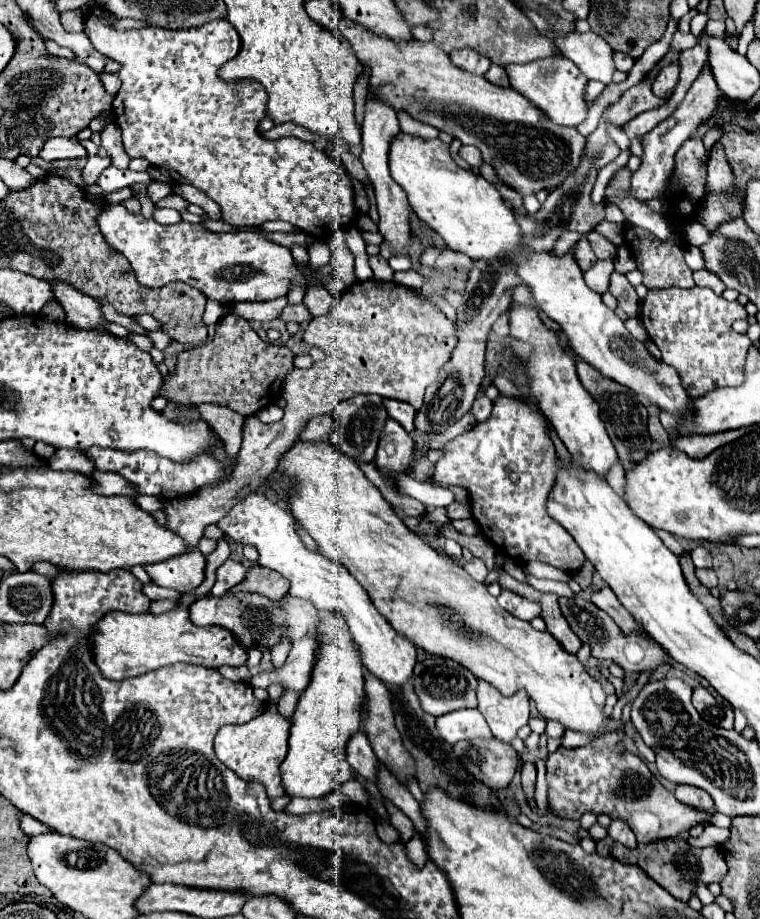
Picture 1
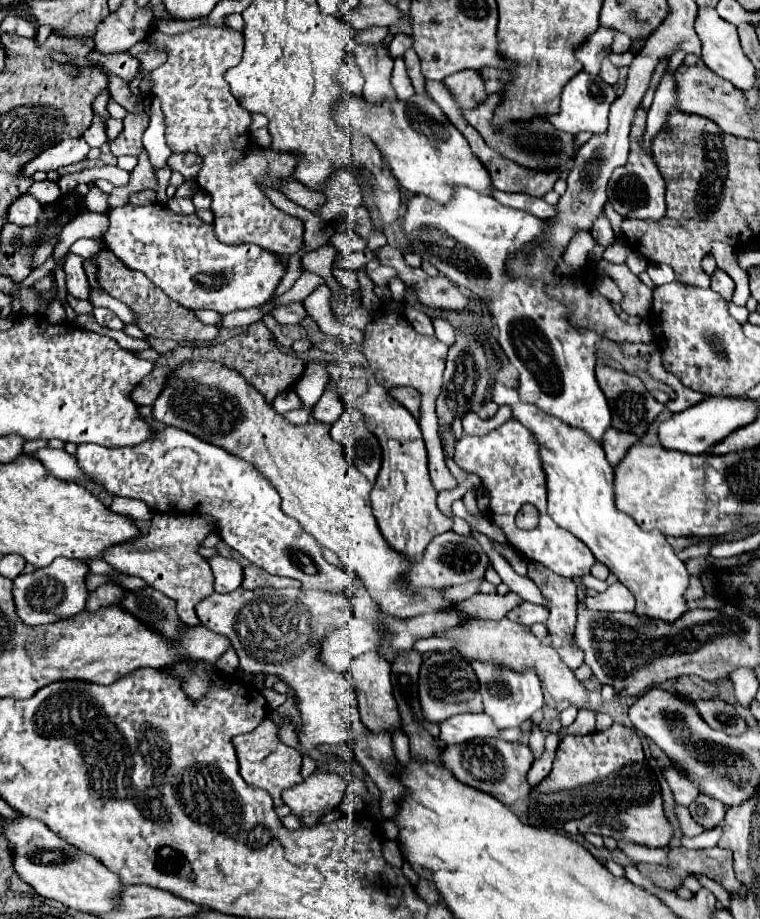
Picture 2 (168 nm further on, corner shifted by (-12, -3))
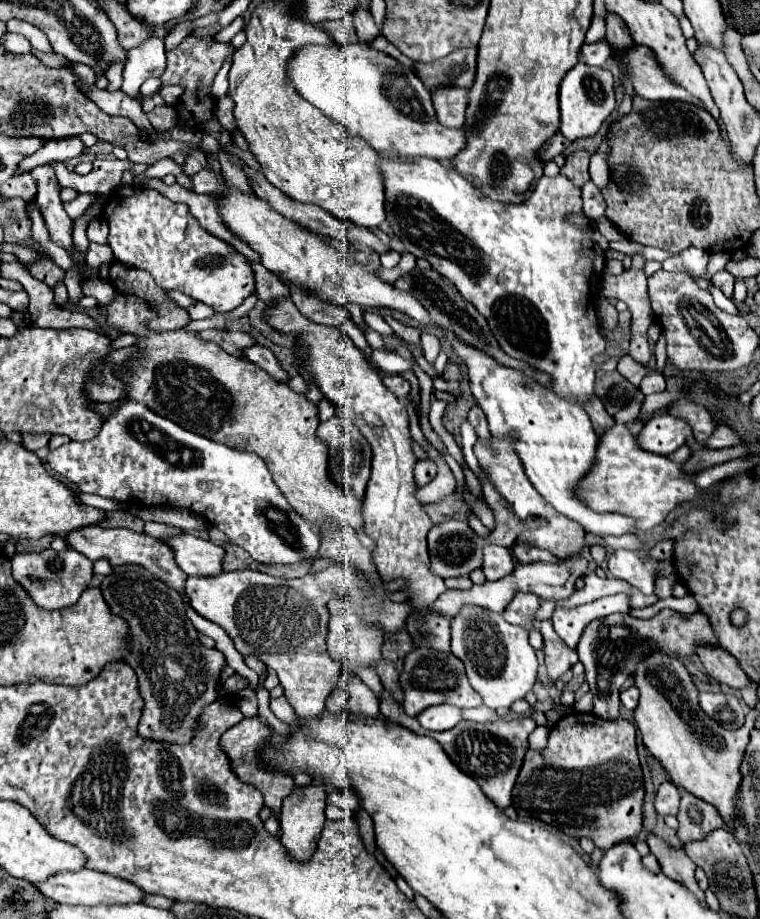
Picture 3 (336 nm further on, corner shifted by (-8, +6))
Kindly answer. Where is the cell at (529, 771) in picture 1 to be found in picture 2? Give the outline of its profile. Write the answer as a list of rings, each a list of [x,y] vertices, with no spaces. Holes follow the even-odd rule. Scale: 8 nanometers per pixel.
[[[535,726],[533,734],[529,738],[529,746],[531,746],[531,752],[533,752],[535,758],[539,758],[545,752],[545,738],[543,738],[543,734],[541,734],[541,730],[537,726]]]

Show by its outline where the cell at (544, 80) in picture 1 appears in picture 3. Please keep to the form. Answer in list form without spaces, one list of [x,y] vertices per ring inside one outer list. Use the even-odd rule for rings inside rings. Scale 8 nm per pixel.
[[[577,63],[561,81],[559,101],[561,101],[561,129],[559,131],[569,141],[575,141],[581,137],[591,137],[591,127],[593,127],[593,135],[595,135],[599,131],[599,127],[603,125],[603,121],[615,109],[611,71],[607,71],[603,67],[589,67],[585,63]]]

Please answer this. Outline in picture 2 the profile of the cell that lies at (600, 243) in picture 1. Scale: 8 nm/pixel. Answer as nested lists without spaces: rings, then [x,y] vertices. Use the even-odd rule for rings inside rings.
[[[601,216],[599,220],[595,220],[595,224],[591,228],[591,236],[595,238],[597,244],[601,244],[605,248],[611,248],[615,244],[615,234],[613,234],[611,224],[609,224],[609,220],[605,216]]]

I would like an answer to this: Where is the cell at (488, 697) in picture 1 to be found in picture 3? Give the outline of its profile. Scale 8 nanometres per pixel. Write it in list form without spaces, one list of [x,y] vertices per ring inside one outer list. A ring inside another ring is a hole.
[[[463,605],[459,613],[451,617],[451,651],[463,661],[471,687],[491,709],[509,709],[513,701],[523,699],[535,685],[537,657],[529,645],[527,631],[507,623],[501,613]]]

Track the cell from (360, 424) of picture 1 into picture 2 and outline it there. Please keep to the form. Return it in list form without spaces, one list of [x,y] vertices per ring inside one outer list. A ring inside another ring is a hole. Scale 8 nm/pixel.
[[[345,408],[341,418],[331,426],[331,438],[345,446],[349,464],[355,464],[371,482],[381,468],[381,444],[377,436],[367,428],[361,410]]]

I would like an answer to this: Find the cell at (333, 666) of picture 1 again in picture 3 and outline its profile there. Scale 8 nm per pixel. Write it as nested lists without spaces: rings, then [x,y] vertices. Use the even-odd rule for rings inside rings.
[[[309,785],[309,787],[297,787],[285,801],[279,815],[279,827],[281,837],[279,843],[285,847],[287,855],[295,861],[307,861],[317,849],[317,841],[321,837],[321,829],[325,823],[325,789],[321,785]]]

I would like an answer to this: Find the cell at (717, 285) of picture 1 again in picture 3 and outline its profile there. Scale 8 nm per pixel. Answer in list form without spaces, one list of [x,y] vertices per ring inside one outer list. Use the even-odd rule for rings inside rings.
[[[719,271],[719,273],[715,273],[713,275],[713,283],[725,293],[725,297],[733,297],[733,281],[735,281],[735,277],[731,275],[731,273],[727,273],[727,271]]]

